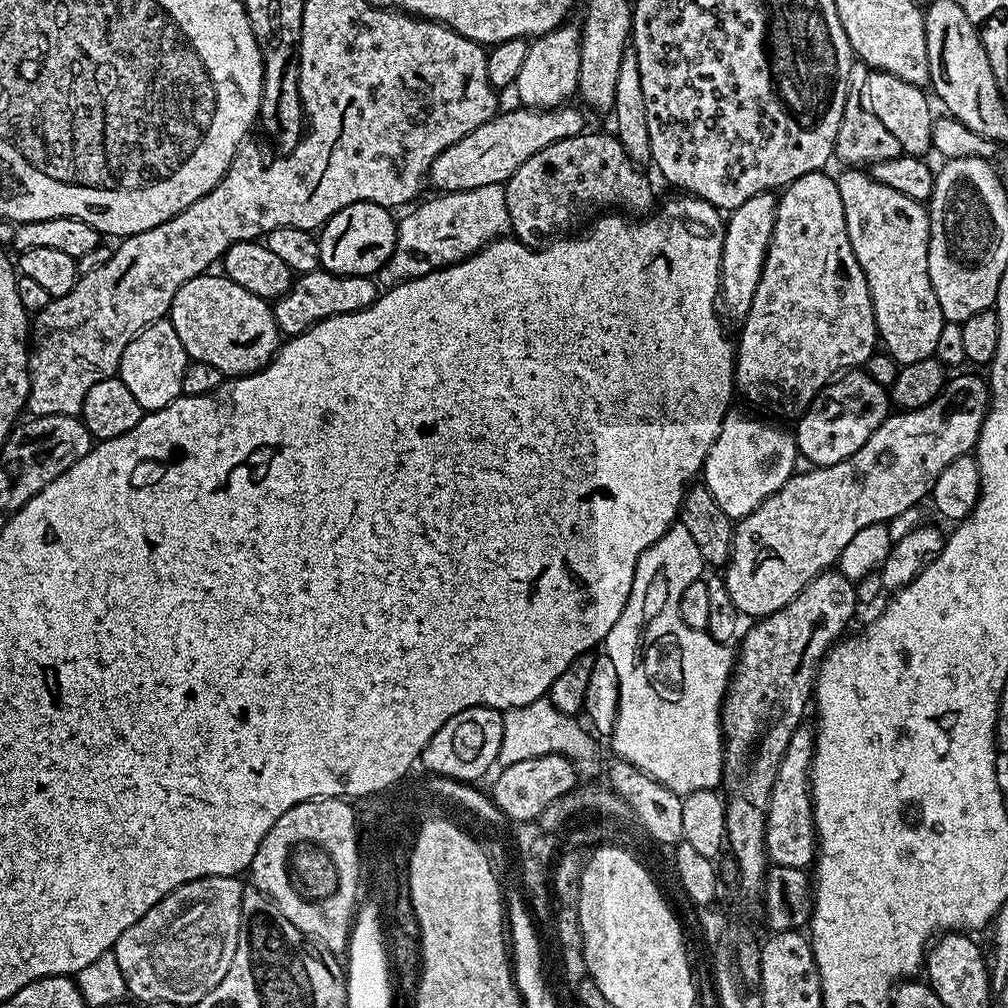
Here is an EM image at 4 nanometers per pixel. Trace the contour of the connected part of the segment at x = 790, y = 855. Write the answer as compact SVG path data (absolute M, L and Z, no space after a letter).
M801 726L790 738L786 754L782 754L780 769L770 794L770 806L766 814L766 854L769 861L778 867L807 869L815 861L816 823L812 817L812 754L816 750L813 729Z

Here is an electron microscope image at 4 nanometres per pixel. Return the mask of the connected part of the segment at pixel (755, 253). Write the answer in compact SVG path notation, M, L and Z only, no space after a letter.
M776 192L754 194L754 198L742 202L742 206L731 209L727 213L724 225L724 241L722 242L718 300L722 305L723 315L729 321L731 321L730 319L736 320L736 322L744 321L746 314L750 314L754 294L758 294L758 282L762 278L762 266L766 262L770 238L774 234L777 199Z

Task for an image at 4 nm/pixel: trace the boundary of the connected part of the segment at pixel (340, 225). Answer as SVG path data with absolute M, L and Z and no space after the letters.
M369 200L338 210L318 232L320 267L339 276L372 276L379 272L394 250L397 223L397 217L389 209Z

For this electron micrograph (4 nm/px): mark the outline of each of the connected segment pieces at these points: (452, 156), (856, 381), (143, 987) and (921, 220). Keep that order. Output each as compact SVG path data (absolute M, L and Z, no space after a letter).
M516 106L513 112L501 111L492 117L478 130L466 134L454 146L442 150L438 158L434 158L432 168L428 172L428 180L441 193L461 192L462 190L474 190L478 186L490 186L491 184L503 185L505 180L526 162L538 150L546 150L550 142L558 142L562 138L577 136L585 131L584 116L573 106L561 106L547 110L525 108Z
M849 370L833 379L812 400L812 405L795 421L794 435L801 457L817 468L834 466L850 458L882 426L890 414L886 388L864 370Z
M207 876L178 886L166 894L162 902L146 910L130 930L122 930L114 951L131 999L145 1000L149 1005L174 1002L178 1006L194 1006L203 996L210 994L222 978L226 978L226 970L230 970L230 962L234 962L234 950L238 950L240 911L246 891L240 882L234 876Z
M844 170L841 176L835 177L838 194L842 194L842 206L846 218L846 234L850 238L850 246L854 250L854 258L858 258L858 266L862 266L862 274L868 283L872 309L876 319L876 331L883 351L891 356L898 365L910 362L922 362L927 356L935 357L935 347L941 337L945 318L942 306L938 306L938 298L934 298L934 290L930 286L930 270L928 269L928 210L921 201L906 198L906 194L898 194L898 190L890 190L882 182L878 182L867 171Z

